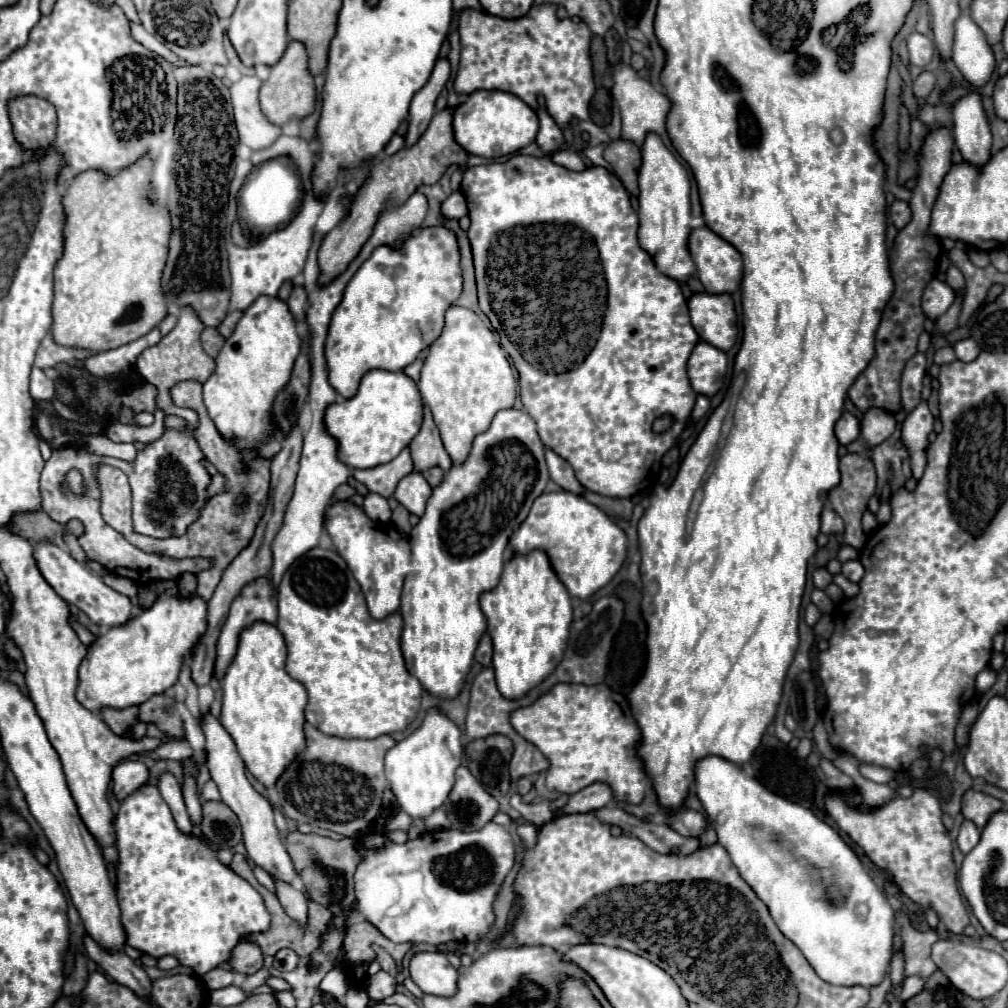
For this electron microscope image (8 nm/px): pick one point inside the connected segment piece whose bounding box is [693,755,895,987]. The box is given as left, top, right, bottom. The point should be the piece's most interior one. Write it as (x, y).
(820, 896)

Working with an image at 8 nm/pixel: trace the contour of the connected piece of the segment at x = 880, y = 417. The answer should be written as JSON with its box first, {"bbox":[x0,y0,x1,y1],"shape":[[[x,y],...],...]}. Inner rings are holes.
{"bbox":[861,409,895,447],"shape":[[[869,409],[861,421],[861,439],[867,447],[883,443],[895,431],[895,417],[883,409]]]}

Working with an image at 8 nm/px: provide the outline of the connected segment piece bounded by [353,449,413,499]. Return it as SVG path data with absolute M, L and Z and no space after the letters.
M403 449L399 457L395 457L389 463L383 463L371 469L353 469L353 477L361 481L371 493L377 493L389 499L395 493L395 487L401 481L401 477L409 475L411 471L413 471L413 461L409 455L409 449Z

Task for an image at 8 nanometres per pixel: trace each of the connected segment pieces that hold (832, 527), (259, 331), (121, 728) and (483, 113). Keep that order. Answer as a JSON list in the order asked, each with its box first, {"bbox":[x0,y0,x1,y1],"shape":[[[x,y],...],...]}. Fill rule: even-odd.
[{"bbox":[821,507,843,535],"shape":[[[825,507],[821,511],[821,531],[825,535],[831,535],[831,533],[843,533],[843,521],[837,513],[833,513],[833,509]]]},{"bbox":[203,297,301,459],"shape":[[[259,297],[239,319],[233,335],[225,341],[223,349],[217,355],[217,369],[213,375],[203,383],[203,399],[207,413],[211,421],[215,423],[217,431],[225,441],[233,441],[233,445],[256,445],[255,449],[259,457],[273,459],[283,445],[285,433],[279,429],[273,429],[273,421],[269,421],[269,409],[273,407],[273,397],[285,389],[289,383],[289,373],[293,371],[293,361],[297,359],[301,351],[301,339],[295,329],[295,317],[287,309],[285,301],[279,301],[277,297]]]},{"bbox":[101,707,147,737],"shape":[[[129,707],[129,709],[103,709],[101,711],[103,721],[109,725],[109,729],[115,735],[129,735],[129,737],[143,737],[147,731],[145,723],[139,723],[139,711],[137,707]],[[137,725],[137,729],[135,729]]]},{"bbox":[453,91,539,157],"shape":[[[477,91],[471,93],[453,111],[453,135],[455,141],[473,155],[479,157],[503,157],[511,155],[531,141],[535,141],[539,131],[537,113],[523,103],[517,95],[505,91]]]}]

